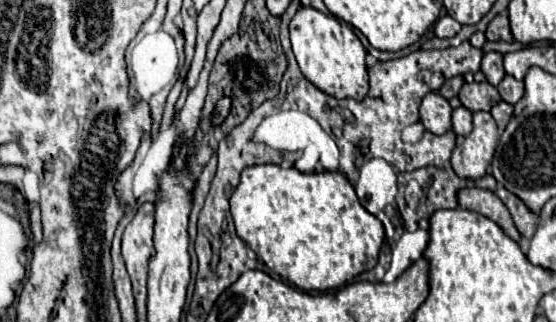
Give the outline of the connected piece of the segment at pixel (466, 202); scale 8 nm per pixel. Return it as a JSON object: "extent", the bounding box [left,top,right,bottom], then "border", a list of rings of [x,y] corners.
{"extent":[457,188,521,242],"border":[[[463,188],[463,190],[457,194],[457,202],[459,202],[459,208],[473,210],[473,212],[479,212],[479,214],[491,218],[491,220],[497,222],[515,242],[519,242],[521,234],[517,232],[517,228],[515,228],[515,224],[513,224],[513,220],[511,220],[509,210],[507,210],[505,204],[495,196],[495,192],[485,190],[485,188]]]}

